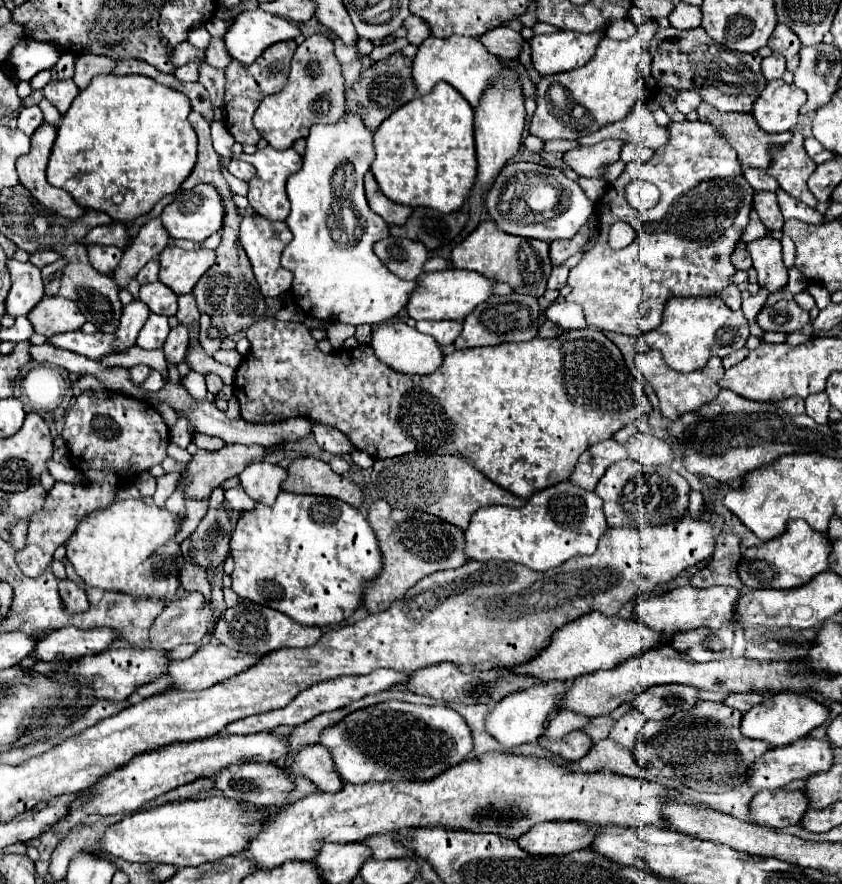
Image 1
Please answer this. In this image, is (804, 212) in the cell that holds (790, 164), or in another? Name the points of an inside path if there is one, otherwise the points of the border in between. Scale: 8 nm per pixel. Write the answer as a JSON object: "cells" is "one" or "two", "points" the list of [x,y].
{"cells":"two","points":[[780,187],[793,198],[815,209]]}

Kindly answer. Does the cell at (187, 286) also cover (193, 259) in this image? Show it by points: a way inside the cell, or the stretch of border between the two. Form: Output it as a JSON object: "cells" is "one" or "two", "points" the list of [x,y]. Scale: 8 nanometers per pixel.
{"cells":"one","points":[[184,277]]}

